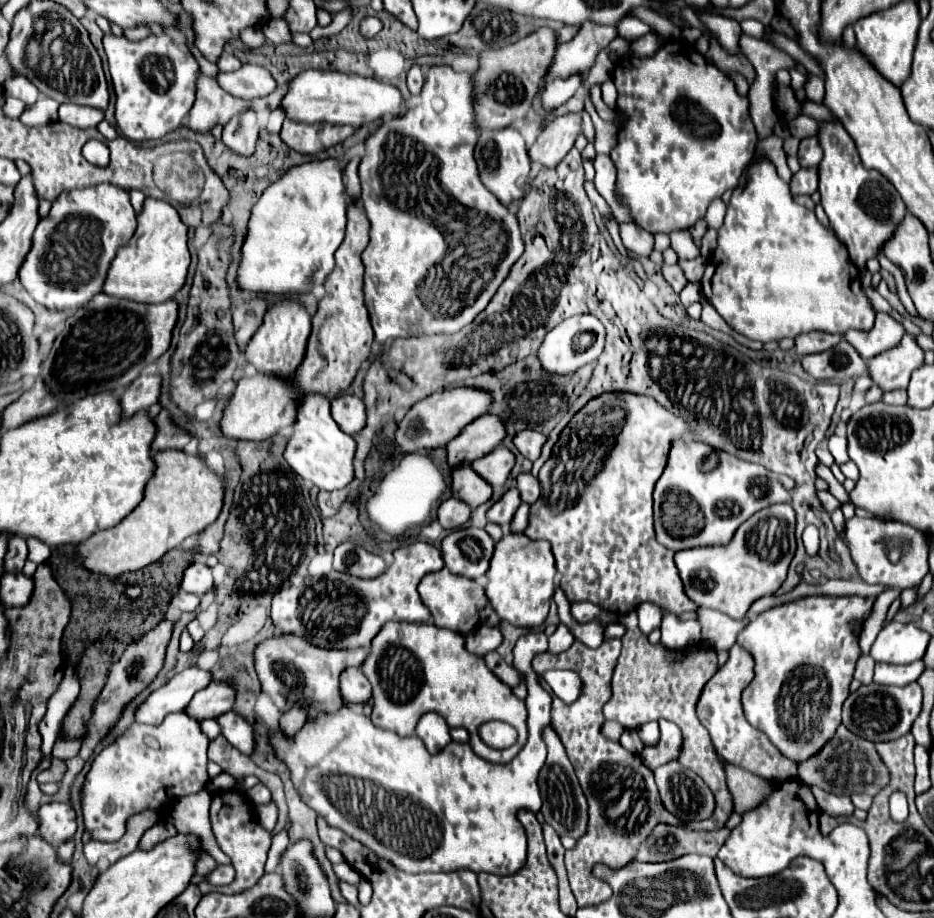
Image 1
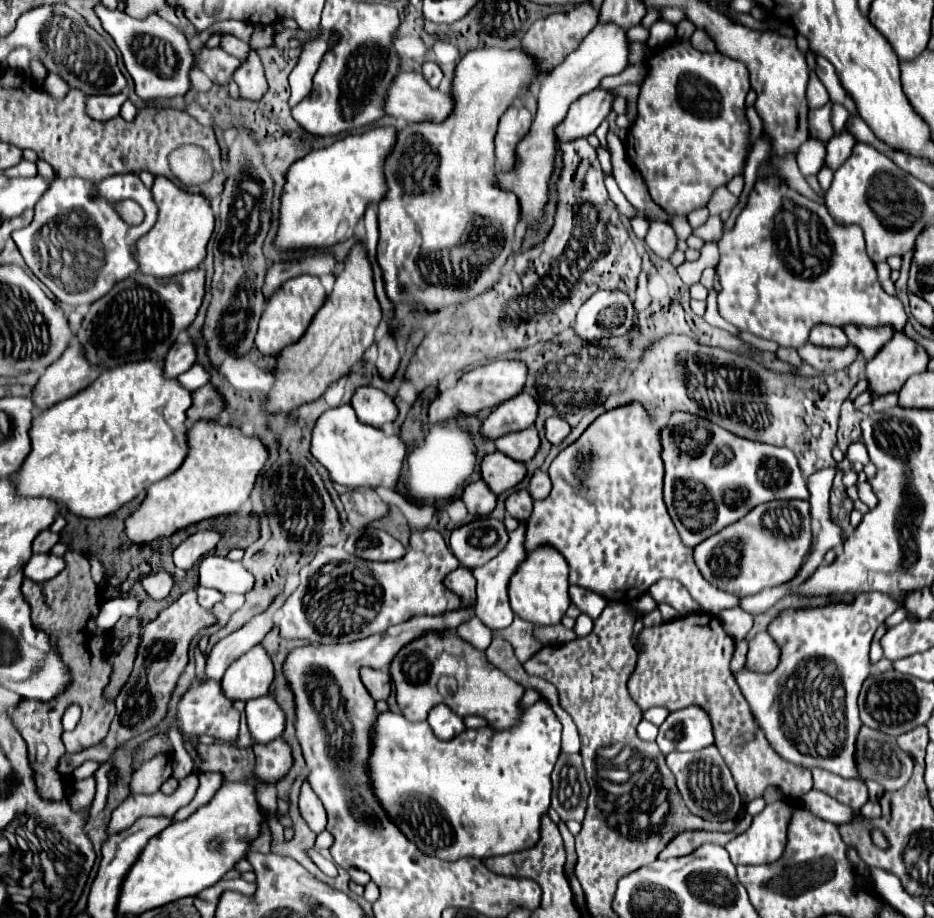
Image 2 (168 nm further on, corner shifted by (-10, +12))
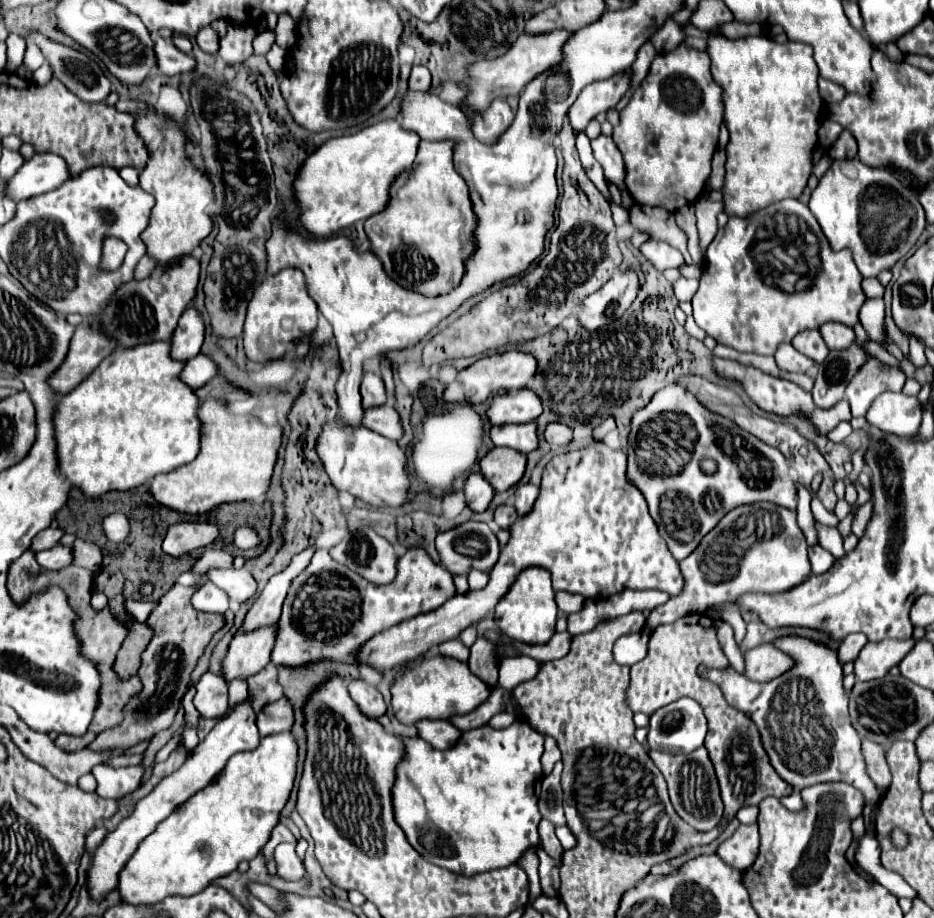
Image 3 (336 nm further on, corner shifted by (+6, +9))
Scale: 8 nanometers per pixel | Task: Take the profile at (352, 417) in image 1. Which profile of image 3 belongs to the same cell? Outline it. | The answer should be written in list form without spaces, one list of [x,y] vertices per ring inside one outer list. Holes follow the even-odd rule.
[[[380,405],[380,407],[368,407],[364,409],[362,415],[362,425],[370,431],[376,431],[388,439],[400,439],[402,437],[402,425],[400,417],[390,405]]]

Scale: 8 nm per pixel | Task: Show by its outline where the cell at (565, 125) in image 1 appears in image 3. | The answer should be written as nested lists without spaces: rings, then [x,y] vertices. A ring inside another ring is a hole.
[[[622,71],[610,79],[594,81],[592,85],[586,85],[578,95],[578,99],[572,103],[572,107],[568,109],[568,121],[574,133],[584,131],[586,125],[598,113],[614,107],[626,93],[628,81],[630,81],[630,71]]]

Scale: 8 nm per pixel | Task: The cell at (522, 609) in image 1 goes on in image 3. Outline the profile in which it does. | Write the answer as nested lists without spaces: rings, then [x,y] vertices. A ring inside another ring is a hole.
[[[528,567],[516,577],[516,581],[510,585],[506,595],[498,601],[494,621],[502,629],[504,635],[522,643],[536,645],[536,643],[546,643],[554,635],[556,611],[558,607],[554,601],[550,573],[542,567]]]

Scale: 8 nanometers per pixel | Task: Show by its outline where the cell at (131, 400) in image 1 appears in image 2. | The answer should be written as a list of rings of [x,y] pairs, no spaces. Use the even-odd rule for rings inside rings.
[[[186,338],[184,342],[174,342],[174,346],[170,348],[170,352],[164,360],[164,376],[166,378],[178,378],[194,362],[196,362],[196,344],[194,344],[194,340]]]

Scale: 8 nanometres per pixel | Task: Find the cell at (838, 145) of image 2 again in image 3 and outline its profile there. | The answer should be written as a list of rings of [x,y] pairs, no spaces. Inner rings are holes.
[[[842,131],[840,137],[830,145],[828,155],[830,155],[830,159],[848,159],[848,157],[856,157],[856,151],[858,151],[858,145],[856,145],[856,139],[852,137],[852,133]]]

